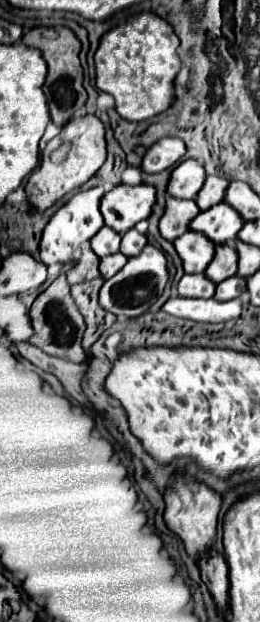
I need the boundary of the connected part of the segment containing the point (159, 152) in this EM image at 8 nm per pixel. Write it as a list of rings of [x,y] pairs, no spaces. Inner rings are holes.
[[[160,138],[152,144],[142,158],[141,169],[146,174],[162,172],[174,166],[186,154],[186,146],[180,138]]]

